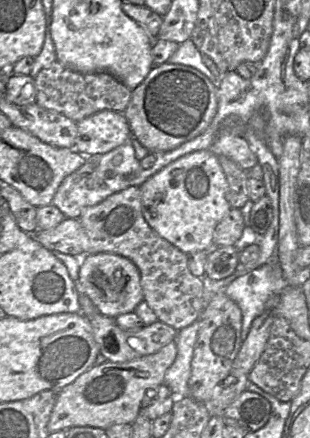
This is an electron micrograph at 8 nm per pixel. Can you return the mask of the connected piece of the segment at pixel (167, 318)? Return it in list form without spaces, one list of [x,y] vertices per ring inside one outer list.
[[[130,186],[87,207],[78,220],[89,239],[89,254],[113,253],[130,259],[137,266],[144,300],[158,321],[179,331],[200,319],[204,284],[190,272],[189,255],[159,236],[145,220],[139,186]]]

